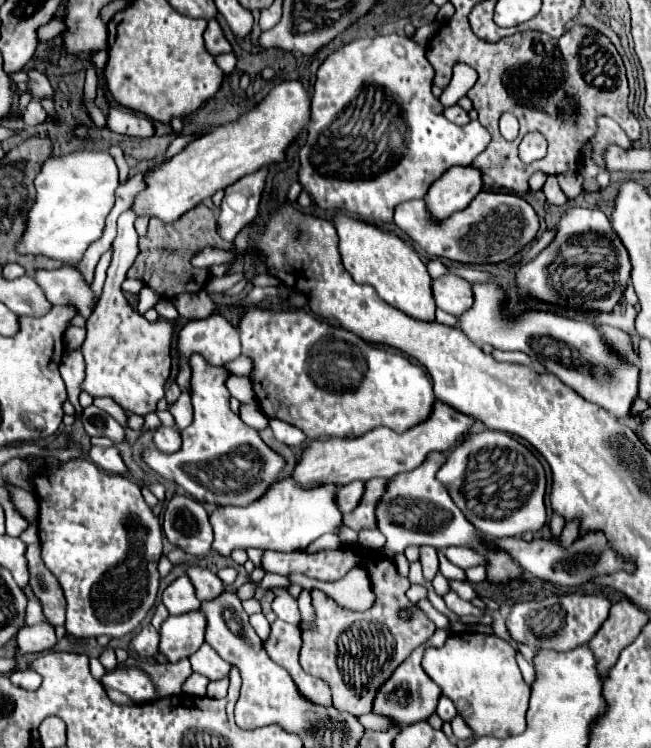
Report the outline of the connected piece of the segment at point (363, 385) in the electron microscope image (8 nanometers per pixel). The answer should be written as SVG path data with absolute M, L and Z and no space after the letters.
M249 306L239 318L239 336L243 354L253 360L249 380L263 414L269 420L277 418L297 426L309 440L359 438L379 426L405 432L407 428L423 422L435 402L431 380L421 364L403 358L403 354L369 346L369 342L353 332L323 320L305 308L275 312Z

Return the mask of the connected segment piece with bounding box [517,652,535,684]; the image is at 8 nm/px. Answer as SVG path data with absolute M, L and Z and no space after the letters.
M517 652L517 664L519 664L519 670L521 670L521 674L523 674L525 682L527 682L527 684L531 684L531 682L535 680L535 670L533 670L533 666L523 658L523 654L521 654L521 652Z

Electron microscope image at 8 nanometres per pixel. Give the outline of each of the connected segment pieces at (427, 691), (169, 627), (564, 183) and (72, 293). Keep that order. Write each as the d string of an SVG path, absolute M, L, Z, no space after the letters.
M449 622L447 628L437 628L433 638L429 642L425 642L421 648L417 648L393 674L391 678L387 680L387 684L383 684L383 688L379 688L379 692L375 694L375 704L373 704L373 714L379 714L379 716L387 716L395 722L401 722L401 724L415 724L419 720L427 720L435 708L437 708L437 700L441 696L441 690L437 688L437 684L423 672L421 668L421 656L423 656L423 650L427 646L443 646L447 636L457 632L461 626L461 622Z
M199 610L169 616L159 628L159 652L169 660L177 662L191 656L203 644L205 616Z
M565 172L565 174L559 174L557 178L559 178L559 184L561 184L561 190L569 196L569 200L575 200L583 192L583 188L581 188L583 180L581 180L579 174Z
M53 268L53 270L35 270L33 280L43 288L43 294L51 304L73 302L81 316L89 318L93 306L91 286L85 284L83 276L75 268Z

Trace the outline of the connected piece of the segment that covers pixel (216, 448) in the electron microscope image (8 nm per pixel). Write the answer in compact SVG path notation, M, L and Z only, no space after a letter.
M191 354L191 402L193 421L180 434L182 446L175 454L163 454L159 450L145 450L145 464L185 488L199 502L217 506L247 506L259 496L265 496L267 488L275 484L285 468L285 458L273 452L257 434L241 422L241 418L229 408L229 392L225 380L229 372L219 366L209 366L203 356Z

